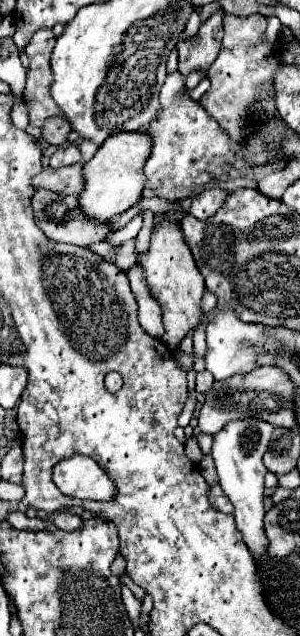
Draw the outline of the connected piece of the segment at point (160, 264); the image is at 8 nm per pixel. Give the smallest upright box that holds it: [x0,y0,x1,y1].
[141,222,205,350]

